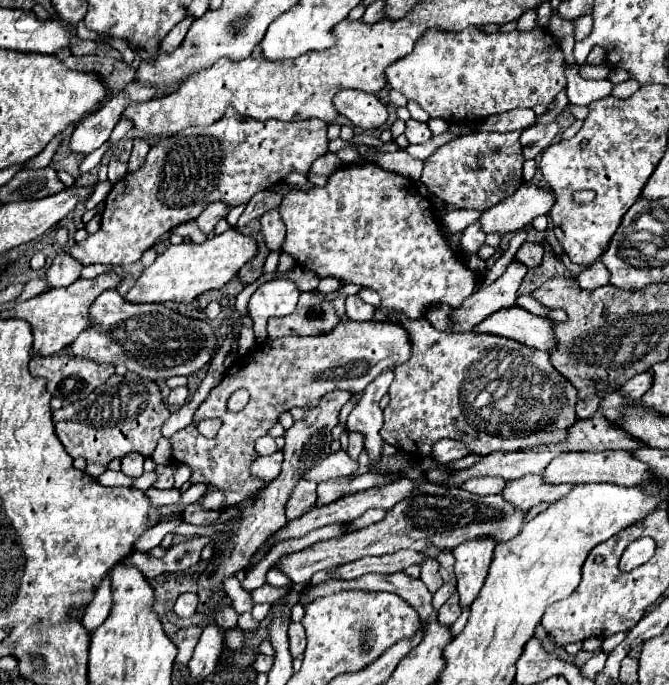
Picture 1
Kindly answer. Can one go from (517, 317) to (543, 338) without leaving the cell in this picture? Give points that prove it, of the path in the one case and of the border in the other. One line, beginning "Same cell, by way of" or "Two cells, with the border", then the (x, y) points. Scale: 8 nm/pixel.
Same cell, by way of (530, 331)

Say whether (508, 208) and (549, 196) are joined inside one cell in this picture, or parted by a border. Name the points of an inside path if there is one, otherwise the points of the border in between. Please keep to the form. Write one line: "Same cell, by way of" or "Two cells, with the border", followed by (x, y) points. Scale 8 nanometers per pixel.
Same cell, by way of (512, 208)

